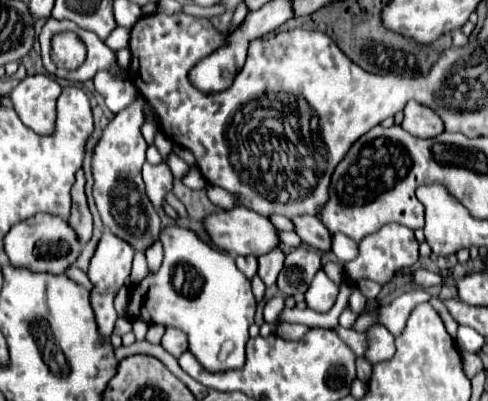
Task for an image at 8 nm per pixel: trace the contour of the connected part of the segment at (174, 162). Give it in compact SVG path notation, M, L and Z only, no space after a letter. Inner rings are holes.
M171 155L169 157L169 161L166 162L169 167L171 167L171 171L173 171L173 177L175 179L183 179L183 175L187 173L187 169L189 169L189 165L185 163L185 161L181 161L177 155Z

